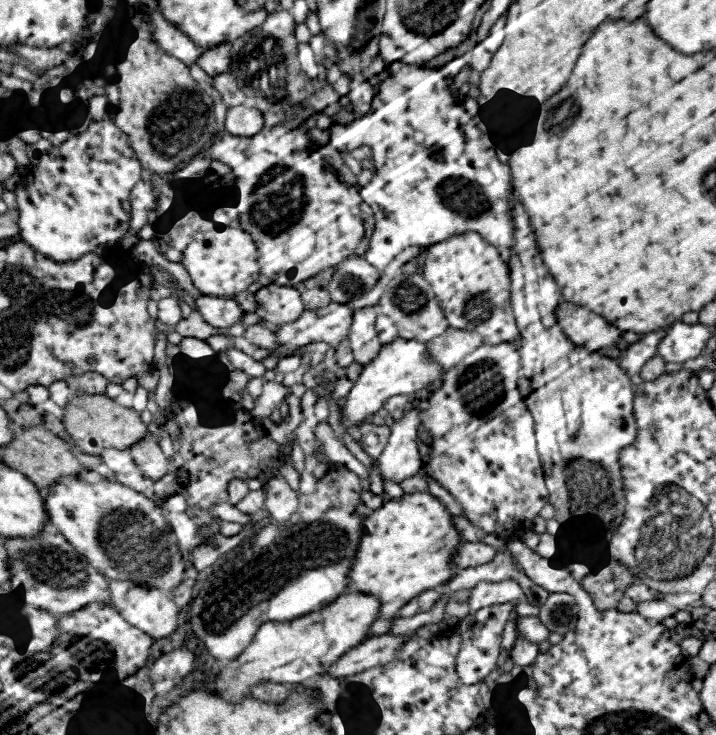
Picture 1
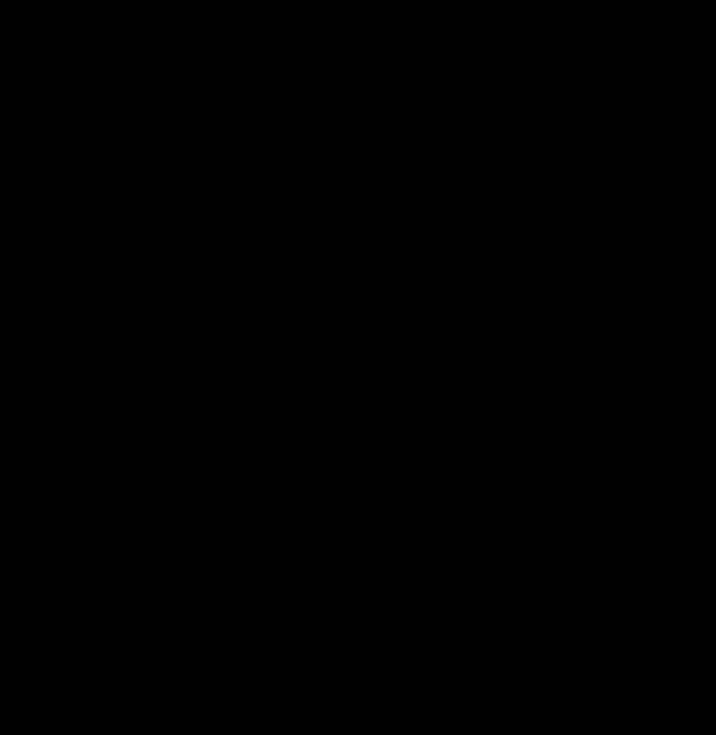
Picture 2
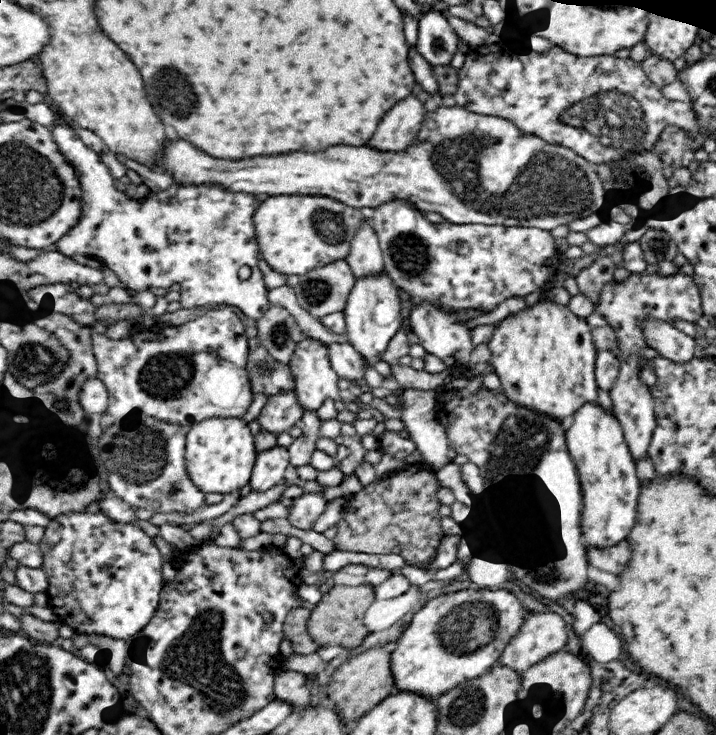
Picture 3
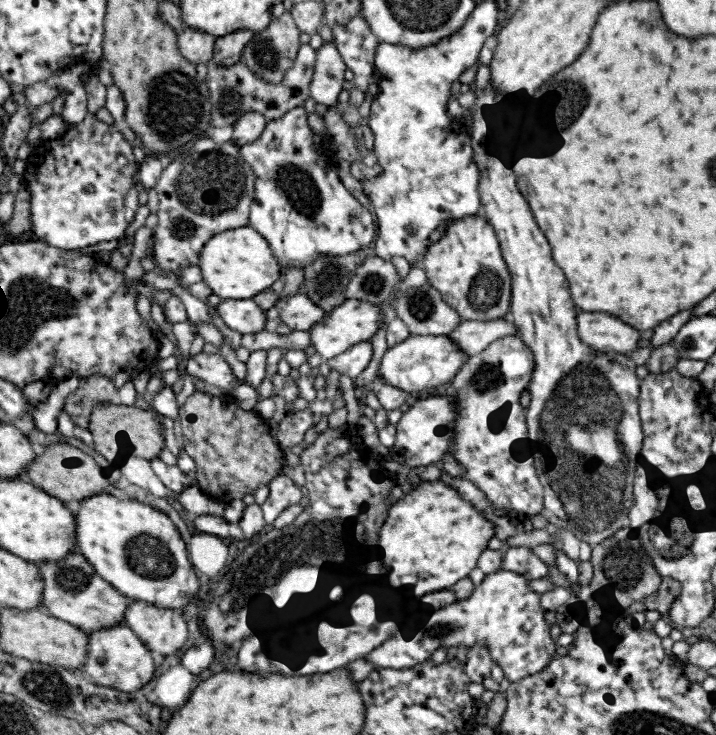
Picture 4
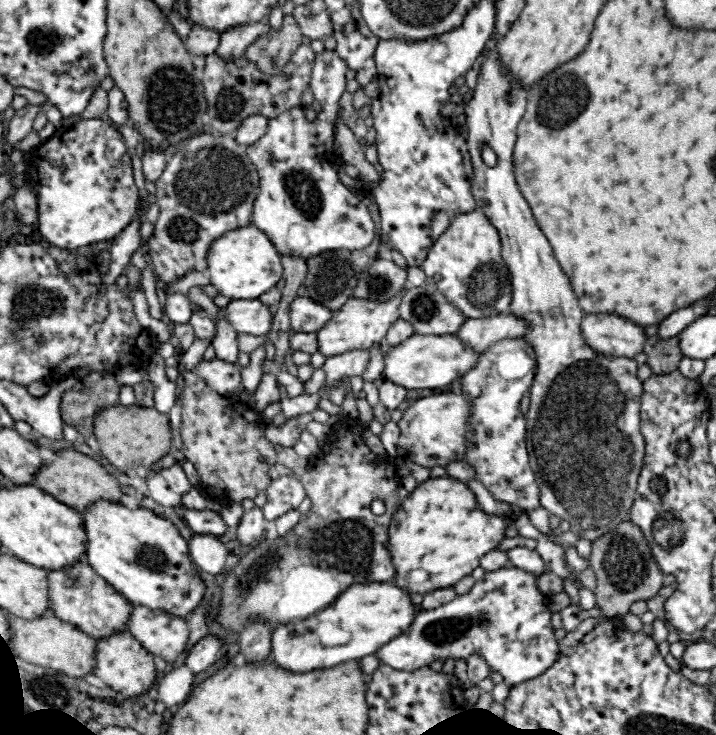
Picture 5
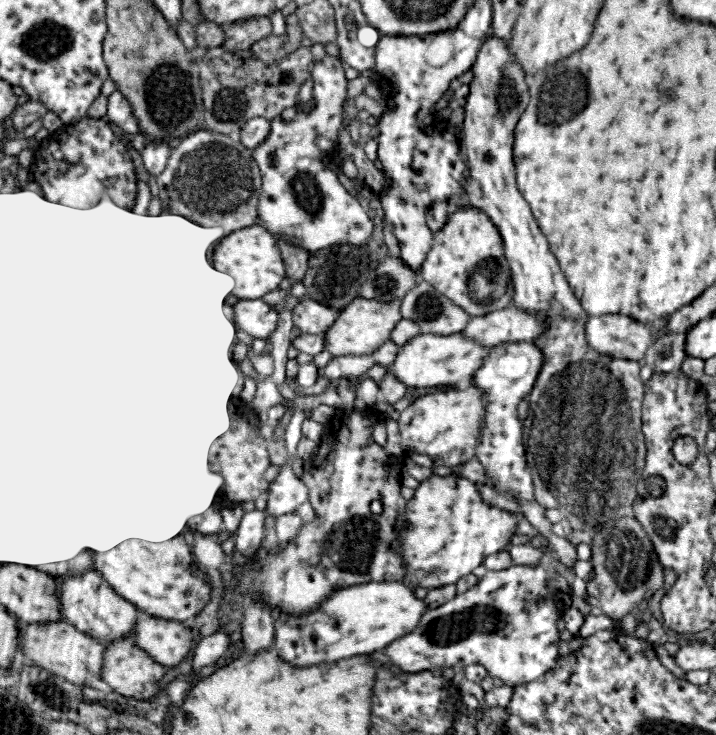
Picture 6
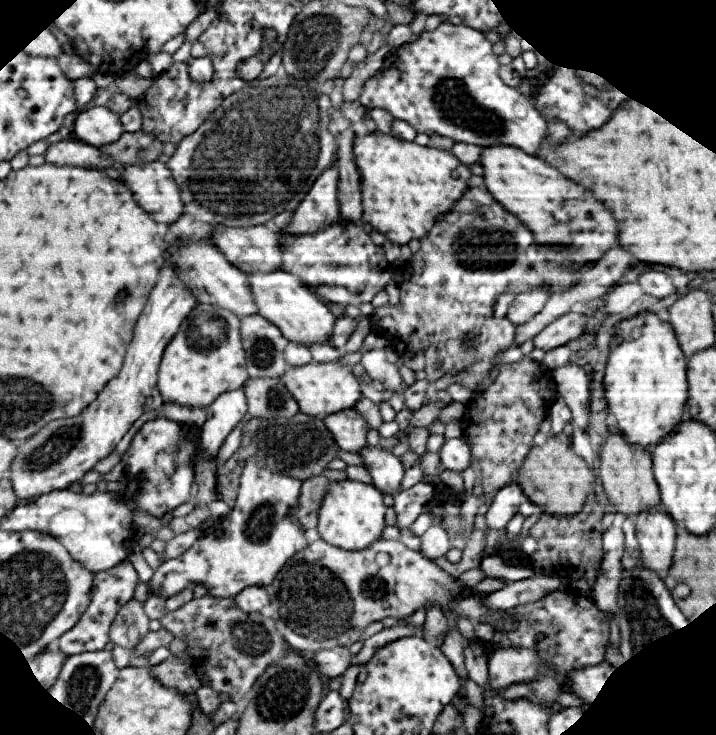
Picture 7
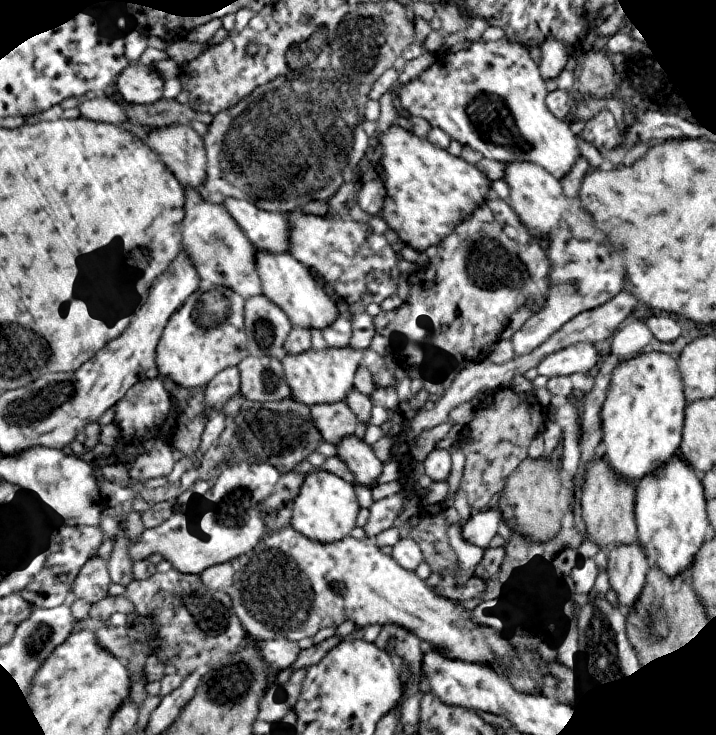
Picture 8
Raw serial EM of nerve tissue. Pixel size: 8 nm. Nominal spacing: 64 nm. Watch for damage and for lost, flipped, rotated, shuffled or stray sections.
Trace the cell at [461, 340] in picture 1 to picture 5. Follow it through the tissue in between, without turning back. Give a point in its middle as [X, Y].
[480, 333]

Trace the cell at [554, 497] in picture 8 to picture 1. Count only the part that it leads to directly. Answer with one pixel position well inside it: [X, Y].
[95, 422]

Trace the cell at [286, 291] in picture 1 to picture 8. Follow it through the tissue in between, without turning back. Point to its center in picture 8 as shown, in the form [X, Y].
[334, 419]

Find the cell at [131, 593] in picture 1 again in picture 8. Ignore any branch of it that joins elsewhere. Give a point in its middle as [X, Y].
[699, 362]

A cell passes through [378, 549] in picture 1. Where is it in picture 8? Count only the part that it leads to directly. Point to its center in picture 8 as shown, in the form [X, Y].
[429, 192]

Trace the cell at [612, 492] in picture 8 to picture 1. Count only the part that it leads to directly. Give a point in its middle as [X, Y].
[44, 458]

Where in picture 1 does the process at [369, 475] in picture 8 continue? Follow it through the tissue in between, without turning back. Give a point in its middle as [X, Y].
[223, 313]

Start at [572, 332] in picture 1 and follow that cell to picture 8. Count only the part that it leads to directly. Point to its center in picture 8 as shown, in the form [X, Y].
[181, 149]

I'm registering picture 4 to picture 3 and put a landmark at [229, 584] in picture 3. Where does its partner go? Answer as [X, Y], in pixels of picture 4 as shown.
[112, 312]

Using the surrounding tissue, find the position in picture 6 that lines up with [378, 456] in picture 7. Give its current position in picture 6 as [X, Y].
[279, 323]

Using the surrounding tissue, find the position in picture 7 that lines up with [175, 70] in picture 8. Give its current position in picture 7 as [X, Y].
[130, 103]

